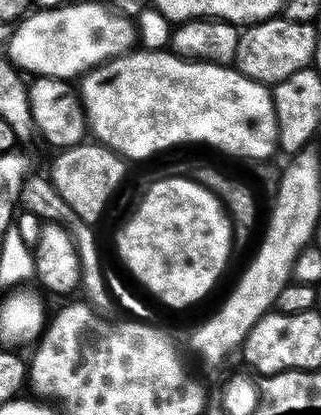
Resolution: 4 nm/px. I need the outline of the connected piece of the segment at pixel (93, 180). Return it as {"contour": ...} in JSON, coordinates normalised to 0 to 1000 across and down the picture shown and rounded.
{"contour":[[[265,342],[237,357],[206,357],[178,376],[187,378],[162,395],[156,431],[181,467],[193,467],[193,487],[209,487],[231,516],[255,525],[255,535],[308,542],[305,535],[321,525],[324,508],[346,496],[361,460],[383,448],[402,398],[383,376],[308,342]]]}

